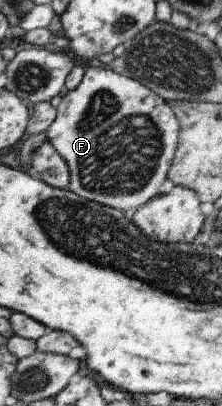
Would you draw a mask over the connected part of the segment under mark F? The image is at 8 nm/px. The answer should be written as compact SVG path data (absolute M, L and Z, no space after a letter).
M88 64L84 68L83 76L78 86L74 90L65 90L61 94L60 103L55 107L55 120L52 121L50 127L45 131L45 136L47 137L46 141L66 162L69 171L68 190L79 195L81 198L122 212L124 209L138 209L140 205L144 205L146 202L154 199L160 193L162 187L167 184L167 171L175 154L178 130L179 121L174 113L172 113L167 102L160 96L157 96L139 81L114 73L110 68L103 69L100 65L91 67L91 64Z

